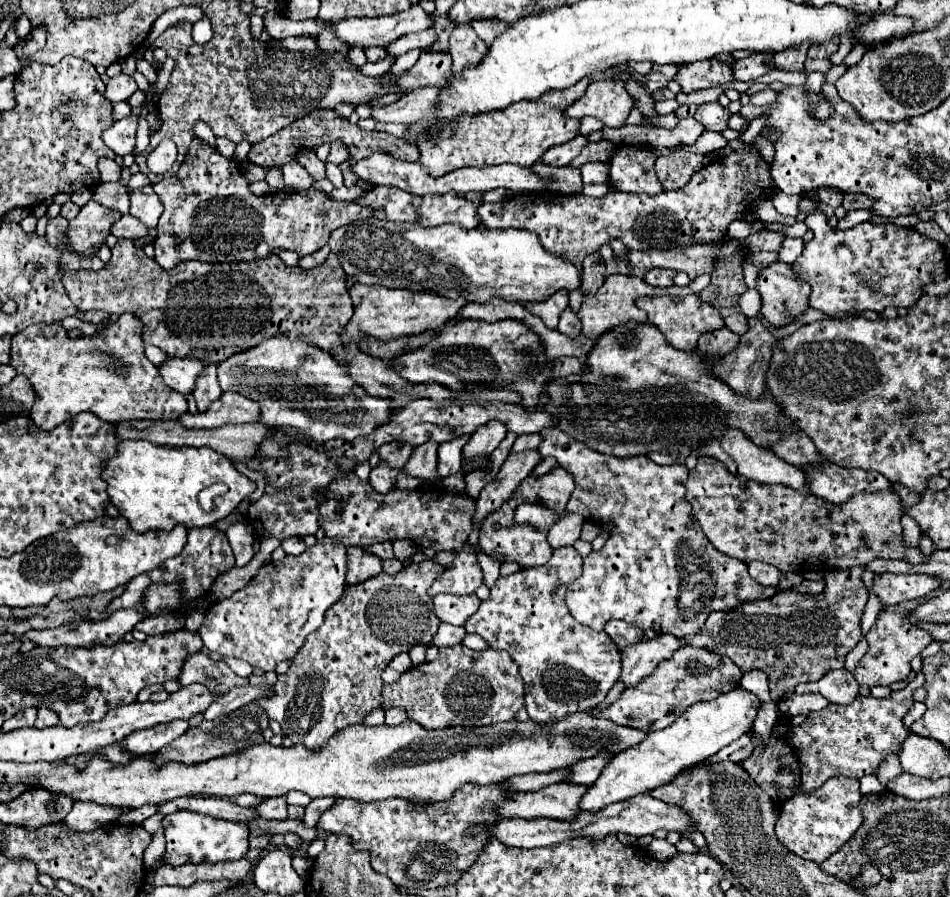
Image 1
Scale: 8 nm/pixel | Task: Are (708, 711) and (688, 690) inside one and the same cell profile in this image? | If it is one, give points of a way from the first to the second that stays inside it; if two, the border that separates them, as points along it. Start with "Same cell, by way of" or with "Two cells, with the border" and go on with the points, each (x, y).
Two cells, with the border (647, 733), (670, 726), (690, 706), (698, 702), (715, 700), (720, 697), (721, 693), (728, 693), (730, 690), (735, 690), (739, 687)

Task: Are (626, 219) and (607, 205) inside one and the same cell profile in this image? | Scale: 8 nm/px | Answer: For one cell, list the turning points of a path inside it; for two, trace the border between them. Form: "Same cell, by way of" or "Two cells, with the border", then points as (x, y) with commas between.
Same cell, by way of (620, 208)

